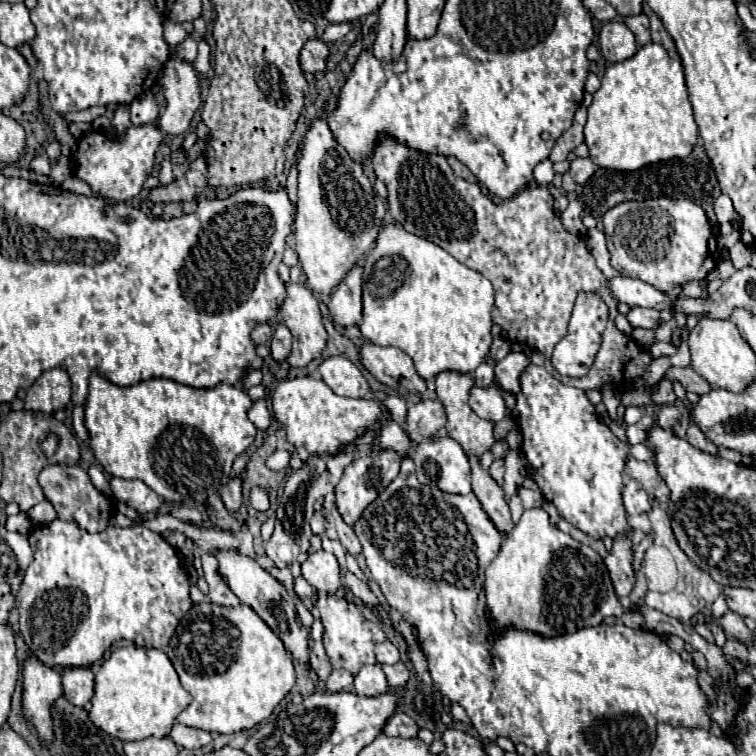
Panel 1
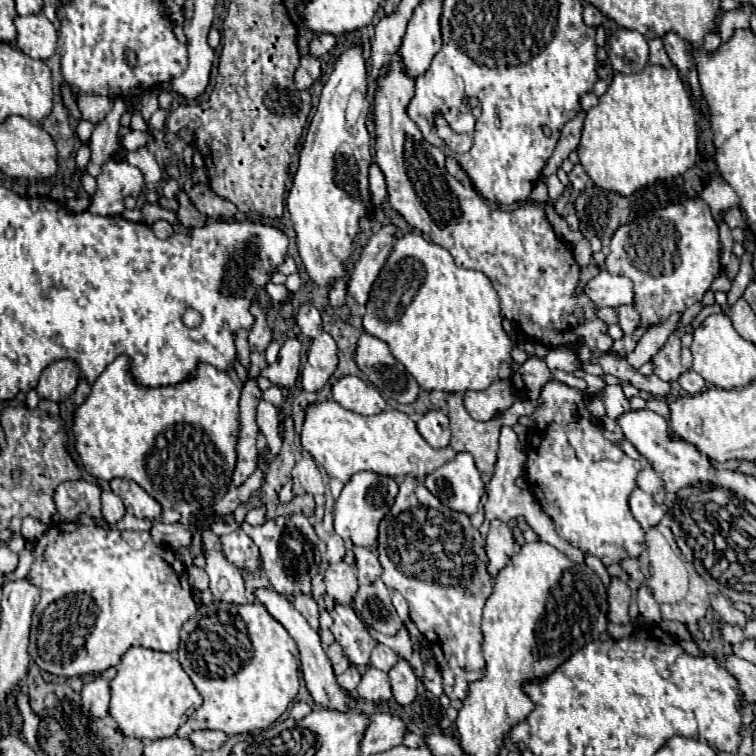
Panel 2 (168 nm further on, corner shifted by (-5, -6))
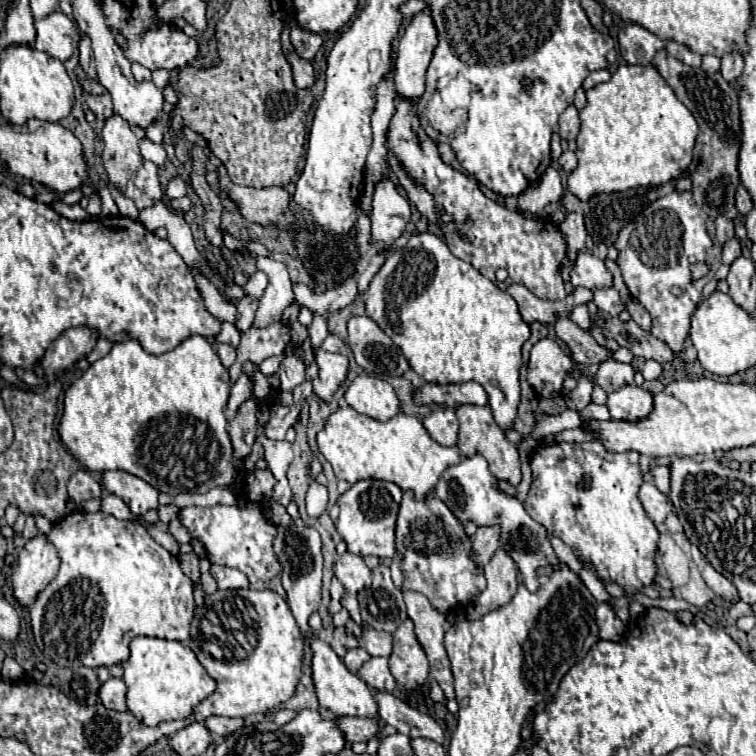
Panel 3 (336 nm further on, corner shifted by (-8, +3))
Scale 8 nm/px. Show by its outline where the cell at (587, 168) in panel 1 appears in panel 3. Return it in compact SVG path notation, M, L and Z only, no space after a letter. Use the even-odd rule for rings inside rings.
M562 151L562 155L558 157L558 165L560 165L566 173L574 171L574 169L576 169L576 165L578 165L574 151Z

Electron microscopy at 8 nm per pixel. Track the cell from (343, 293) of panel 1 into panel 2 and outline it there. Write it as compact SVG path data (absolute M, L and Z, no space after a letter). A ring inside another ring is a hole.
M383 226L363 246L347 282L347 294L357 304L367 302L371 286L393 248L393 234L395 234L393 226Z

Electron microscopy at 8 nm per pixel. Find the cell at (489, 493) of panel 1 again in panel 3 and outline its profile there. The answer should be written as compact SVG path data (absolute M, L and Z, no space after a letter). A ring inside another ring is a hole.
M496 551L490 563L484 567L486 577L486 589L478 595L478 599L468 607L468 619L478 619L482 613L488 613L490 609L498 609L498 605L506 605L510 597L514 597L518 587L518 573L516 565L510 559L508 553Z

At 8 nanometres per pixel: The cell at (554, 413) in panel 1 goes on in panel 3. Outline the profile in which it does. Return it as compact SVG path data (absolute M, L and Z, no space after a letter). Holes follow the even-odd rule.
M558 443L552 447L540 447L530 457L532 487L524 501L528 515L544 525L554 537L562 539L576 557L586 561L594 575L602 581L618 583L626 595L636 595L642 587L654 583L656 577L656 549L658 529L644 513L638 499L642 485L642 473L638 467L638 453L608 453L600 443L582 443L582 449L572 443Z

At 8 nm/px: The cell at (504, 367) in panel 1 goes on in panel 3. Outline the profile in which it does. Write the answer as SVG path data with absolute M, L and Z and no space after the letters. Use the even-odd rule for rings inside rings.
M540 339L530 351L528 363L528 383L542 399L552 399L560 393L562 383L576 365L568 357L566 349L558 341Z

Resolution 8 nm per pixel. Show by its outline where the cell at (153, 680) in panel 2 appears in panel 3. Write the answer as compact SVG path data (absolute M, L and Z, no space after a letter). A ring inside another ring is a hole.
M134 637L130 643L130 659L124 663L124 683L128 685L128 711L146 725L162 721L186 719L194 707L216 689L216 681L206 673L196 653L180 641Z

